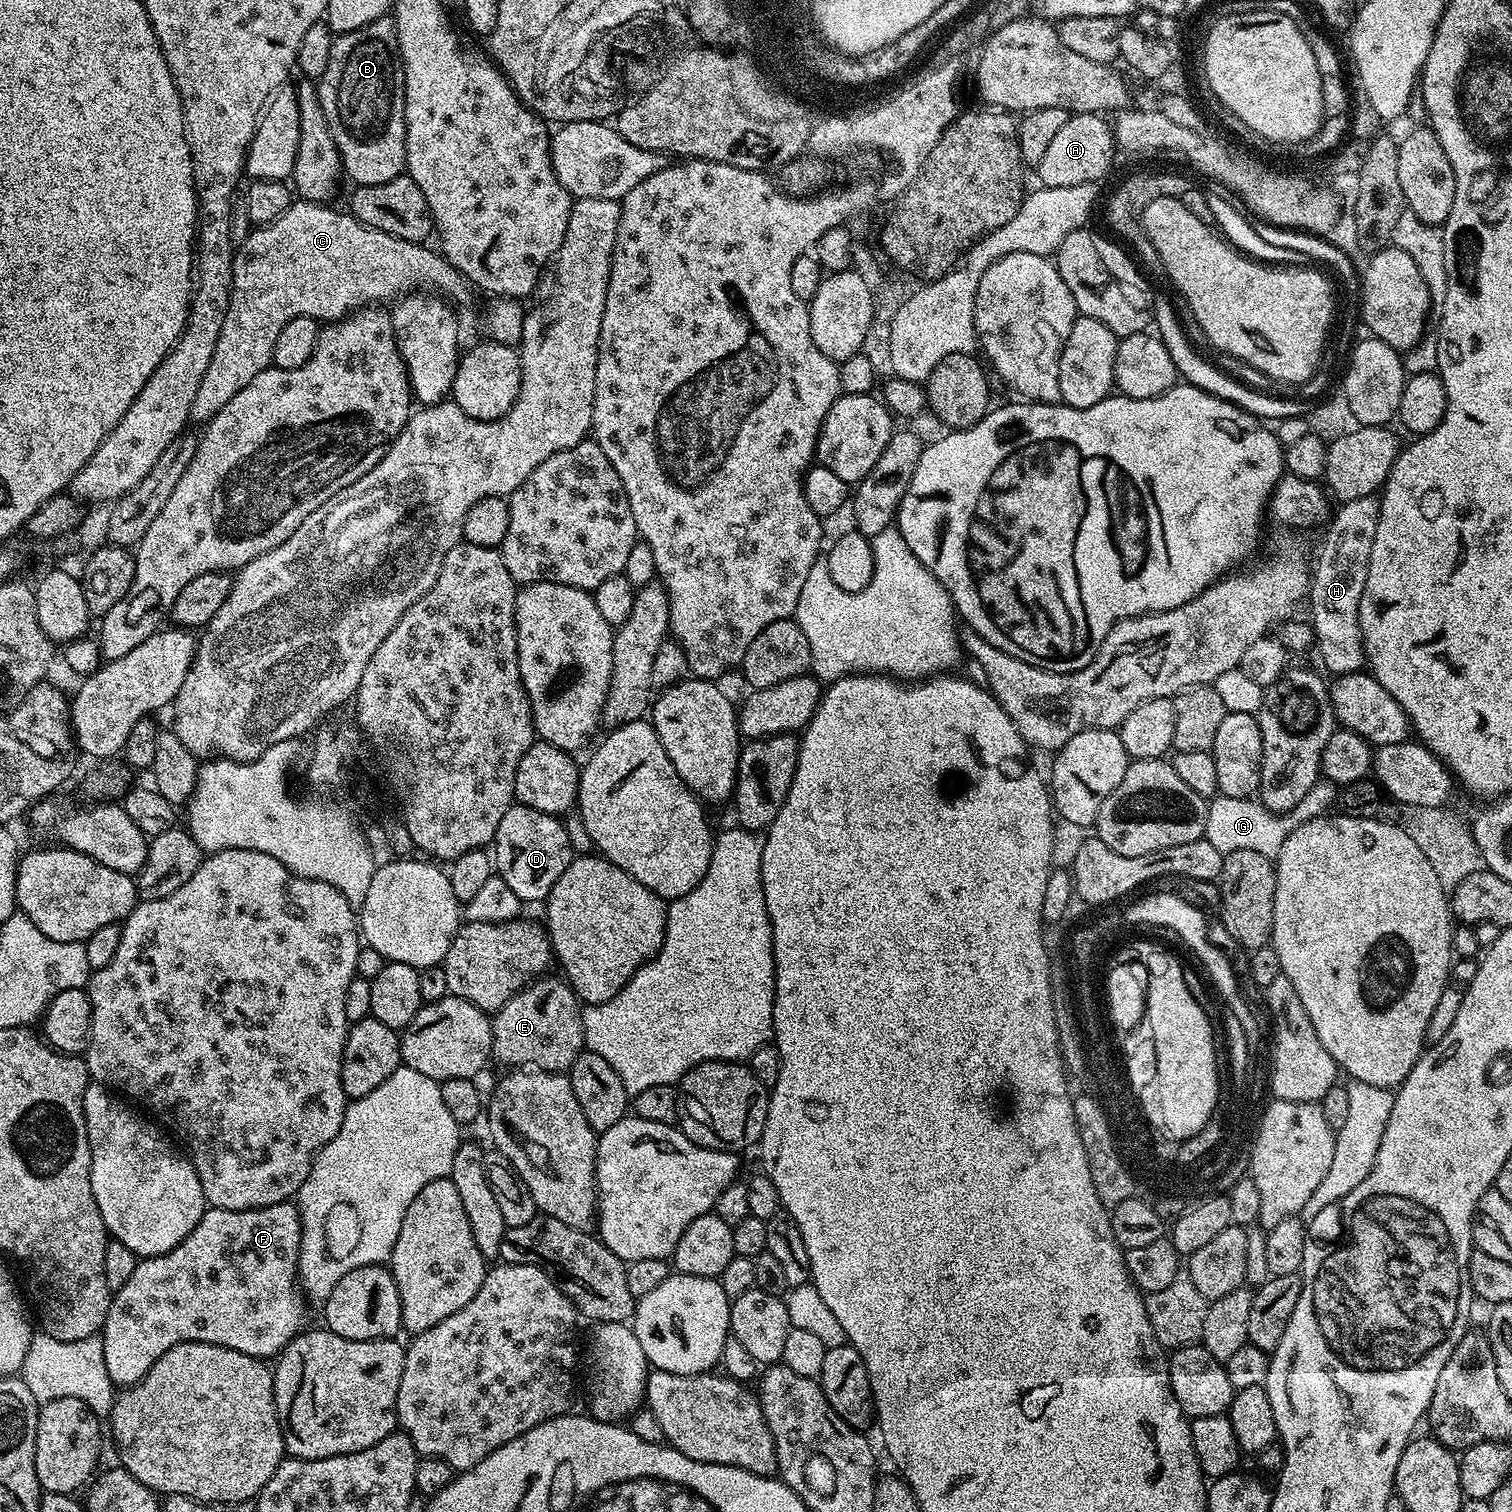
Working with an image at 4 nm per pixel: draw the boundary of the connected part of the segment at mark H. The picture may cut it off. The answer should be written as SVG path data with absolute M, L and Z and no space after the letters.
M1375 495L1339 505L1326 526L1318 566L1313 567L1310 576L1308 602L1312 604L1310 625L1314 631L1314 642L1317 650L1320 650L1323 664L1336 676L1361 671L1366 662L1361 638L1360 606L1379 517L1380 501Z

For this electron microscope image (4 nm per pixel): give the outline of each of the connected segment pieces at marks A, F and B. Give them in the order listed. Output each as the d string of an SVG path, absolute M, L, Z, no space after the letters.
M1078 112L1069 115L1066 126L1050 142L1042 162L1034 170L1034 176L1045 188L1096 184L1112 168L1112 159L1118 153L1112 125L1103 115L1094 112Z
M295 1203L237 1212L209 1207L198 1226L194 1226L174 1250L161 1256L137 1259L134 1274L130 1274L126 1286L111 1293L102 1339L106 1374L113 1385L136 1384L166 1350L182 1342L210 1342L257 1358L279 1357L284 1347L305 1327L306 1297L296 1274L299 1253L300 1213Z
M391 15L384 16L378 22L370 22L370 26L362 26L362 30L339 33L332 41L330 50L330 66L326 66L326 74L318 81L318 91L322 102L322 114L326 114L326 122L330 126L330 134L340 151L340 162L345 177L353 180L353 185L381 184L390 182L390 178L401 175L405 171L406 162L406 118L404 117L404 63L400 60L400 47L398 46L398 34L396 22Z

